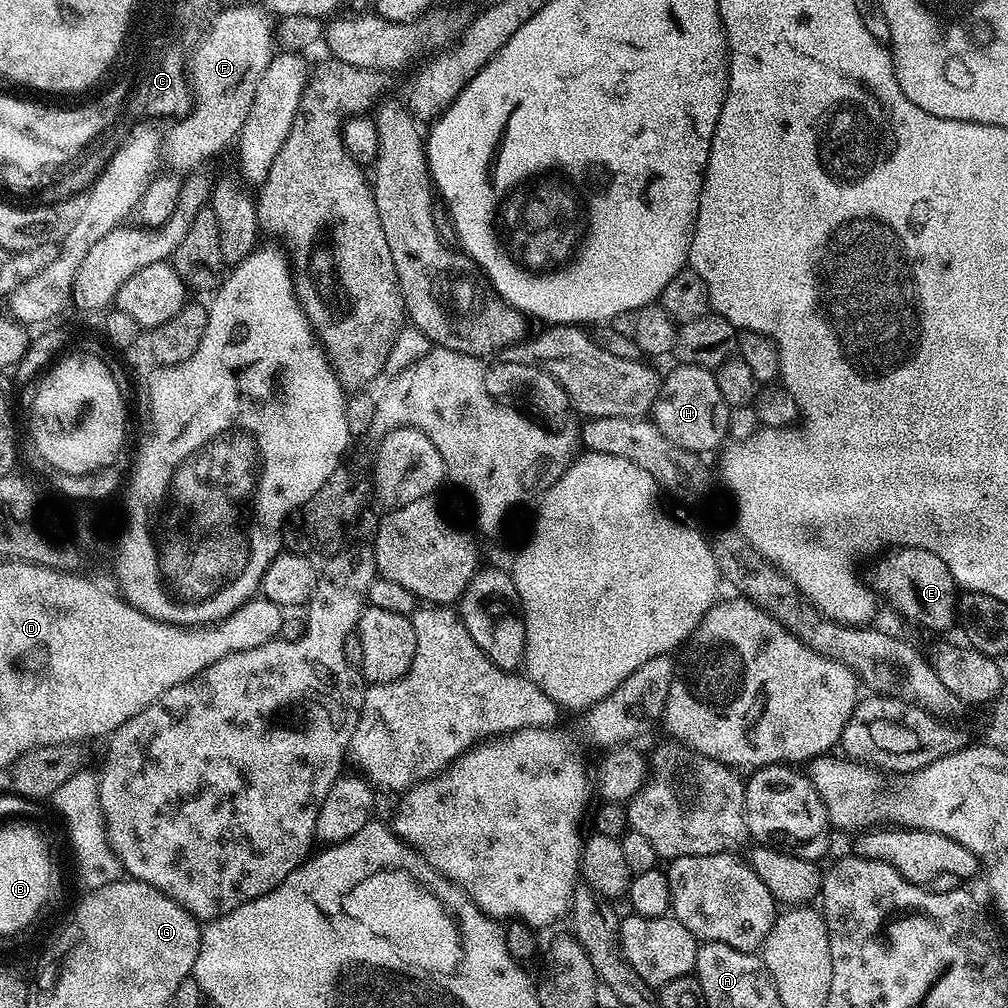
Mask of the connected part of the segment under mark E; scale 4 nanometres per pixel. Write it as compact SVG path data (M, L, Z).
M918 546L906 548L893 547L870 572L870 579L880 588L889 604L905 607L913 625L929 628L932 632L944 632L958 620L956 602L958 585L950 574L950 566L938 558L938 554L930 554L930 550L922 550Z

